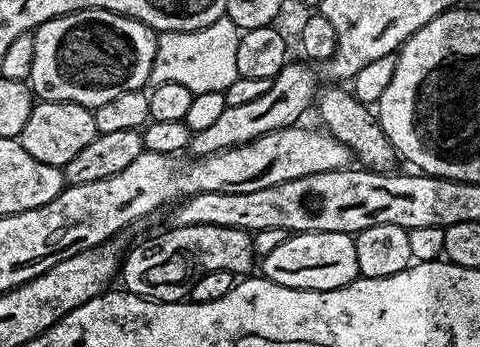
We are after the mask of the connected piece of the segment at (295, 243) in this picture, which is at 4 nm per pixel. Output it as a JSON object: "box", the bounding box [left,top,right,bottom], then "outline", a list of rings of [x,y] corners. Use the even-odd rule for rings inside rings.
{"box":[260,231,360,291],"outline":[[[336,231],[292,233],[286,236],[284,243],[280,243],[280,247],[268,251],[268,255],[261,258],[260,273],[272,283],[280,283],[280,287],[312,291],[339,289],[360,275],[356,263],[356,243],[351,234]]]}

